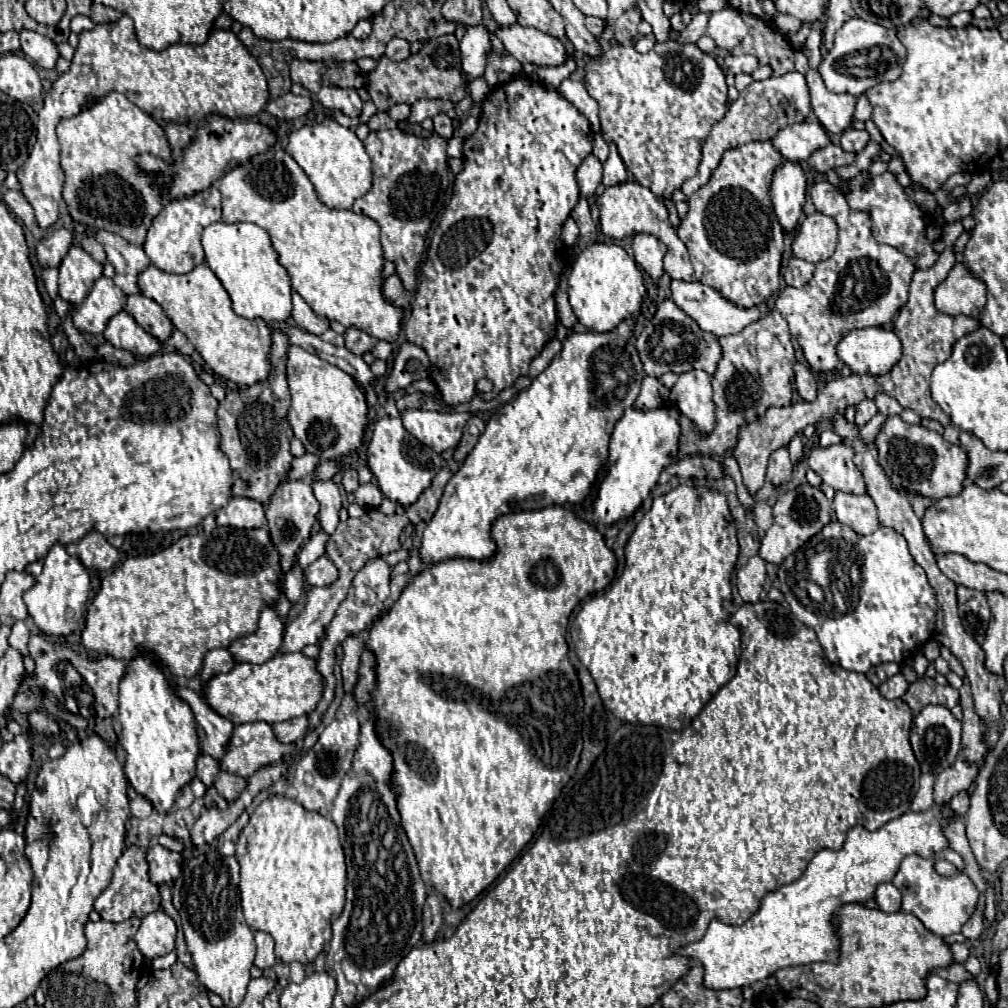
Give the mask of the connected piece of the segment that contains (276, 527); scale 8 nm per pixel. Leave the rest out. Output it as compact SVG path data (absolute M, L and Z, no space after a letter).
M285 480L277 486L269 506L265 508L265 514L267 514L269 536L271 536L271 542L273 542L275 550L279 552L279 564L281 564L283 574L287 574L293 568L295 552L299 552L299 548L309 540L313 524L317 522L317 512L319 512L319 502L313 496L313 490L311 490L309 482L305 482L305 480Z

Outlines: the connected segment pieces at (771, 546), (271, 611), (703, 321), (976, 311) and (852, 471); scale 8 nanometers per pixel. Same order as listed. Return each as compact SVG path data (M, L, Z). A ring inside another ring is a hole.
M801 484L795 490L789 490L777 496L777 502L773 506L773 518L775 518L775 524L765 532L761 540L759 556L765 562L781 564L787 556L799 550L799 546L803 546L811 536L819 534L823 526L827 526L833 520L833 508L831 508L831 500L827 500L819 488L813 488L811 484ZM775 538L777 542L779 540L785 542L787 546L775 546Z
M265 606L261 610L257 630L253 634L247 634L247 636L235 640L229 646L229 652L239 662L263 664L279 652L279 646L283 640L283 628L285 628L285 624L281 622L275 606Z
M673 280L671 282L671 298L673 302L687 312L687 316L691 316L699 328L703 328L705 332L711 332L715 336L727 336L727 334L737 334L741 332L745 326L749 326L751 322L759 320L765 312L767 312L767 304L755 306L755 308L747 308L741 310L735 304L731 304L729 300L725 300L717 290L703 286L701 282L683 282L683 280Z
M955 264L953 270L949 272L949 276L935 288L935 306L939 312L949 314L949 316L957 316L957 314L965 314L971 318L979 318L983 306L985 306L985 284L971 276L963 264Z
M845 444L835 446L813 446L809 456L805 456L809 468L823 478L835 490L849 494L865 494L865 484L859 470L853 464L853 454Z

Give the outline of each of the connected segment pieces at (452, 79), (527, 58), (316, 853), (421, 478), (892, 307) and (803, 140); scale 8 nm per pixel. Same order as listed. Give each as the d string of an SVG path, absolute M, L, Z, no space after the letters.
M455 34L433 38L417 54L411 54L407 60L393 62L387 56L381 56L377 68L369 74L369 96L377 110L387 110L393 104L413 104L415 100L451 100L459 102L467 96L467 90L461 86L461 60L459 60L459 42Z
M511 24L511 28L499 26L495 36L503 42L505 50L519 62L533 62L539 66L559 66L567 60L565 46L537 28Z
M271 794L255 808L235 846L235 856L241 866L241 906L249 928L263 930L273 936L275 956L281 962L313 962L323 946L331 940L331 922L339 918L345 904L345 854L343 846L339 844L335 822L329 816L303 808L299 802L287 796Z
M383 416L375 422L371 440L367 444L367 466L375 474L381 492L401 506L411 506L419 494L431 484L433 476L441 470L441 456L417 442L405 428L401 418Z
M827 180L811 188L811 200L817 212L831 216L839 226L839 242L831 258L815 264L815 274L803 288L787 286L779 292L775 308L787 320L791 336L801 344L811 370L831 372L843 368L833 348L849 330L889 324L897 310L905 306L915 266L897 248L879 244L871 232L867 212L853 210Z
M801 122L781 128L771 138L771 144L783 158L791 162L801 162L807 160L813 150L827 146L829 136L819 122Z

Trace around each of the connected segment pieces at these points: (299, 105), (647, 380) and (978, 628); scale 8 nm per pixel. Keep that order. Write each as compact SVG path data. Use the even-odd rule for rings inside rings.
M287 92L275 100L269 100L267 110L277 118L293 120L293 118L307 114L311 110L311 106L313 106L313 100L309 96L295 96L295 94Z
M645 376L635 408L659 408L663 404L669 404L669 390L657 378Z
M963 586L957 588L957 596L959 596L959 618L967 628L967 632L981 644L991 618L991 608L987 604L987 598L983 592L969 590Z

